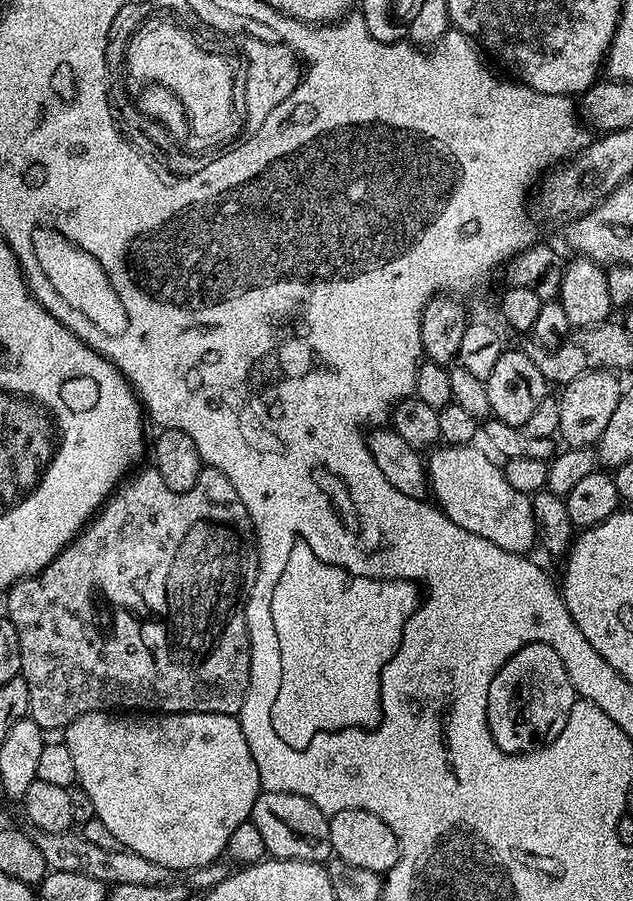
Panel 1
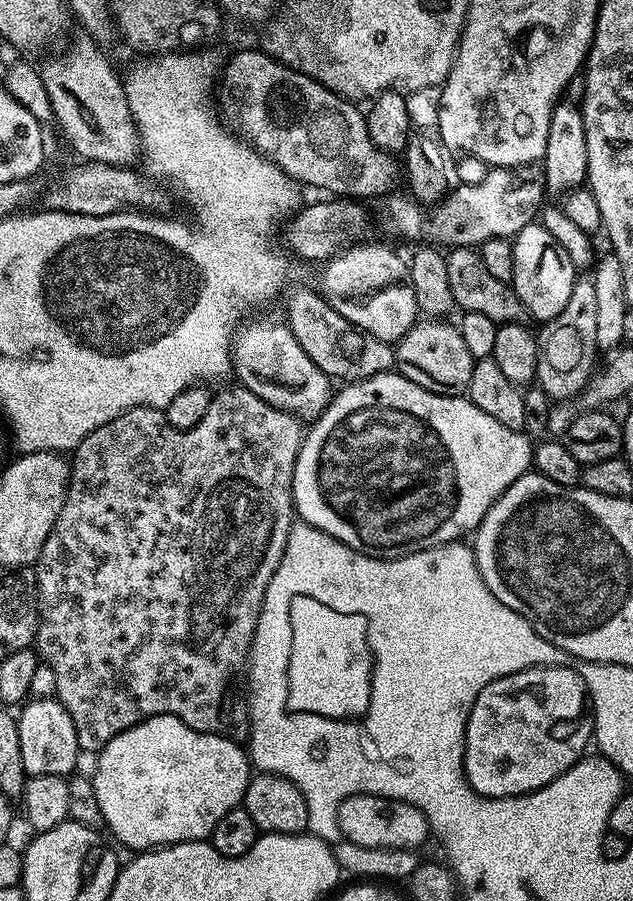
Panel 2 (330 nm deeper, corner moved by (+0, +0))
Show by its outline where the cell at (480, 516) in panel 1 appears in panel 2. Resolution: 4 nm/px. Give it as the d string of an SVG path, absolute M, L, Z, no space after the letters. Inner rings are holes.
M393 370L374 374L365 380L354 380L343 385L344 388L335 393L328 401L326 410L318 419L311 421L310 427L305 431L303 440L300 441L298 458L294 462L294 474L292 475L292 507L295 515L301 521L326 534L330 538L338 538L351 548L361 548L368 556L381 558L399 558L410 552L420 552L423 548L433 548L439 544L450 544L464 538L464 535L475 533L476 527L482 522L486 510L494 506L494 502L518 477L533 467L532 453L534 444L523 431L515 432L502 422L497 422L486 414L486 410L478 410L471 400L463 395L443 396L437 392L426 390L410 378L400 375Z

